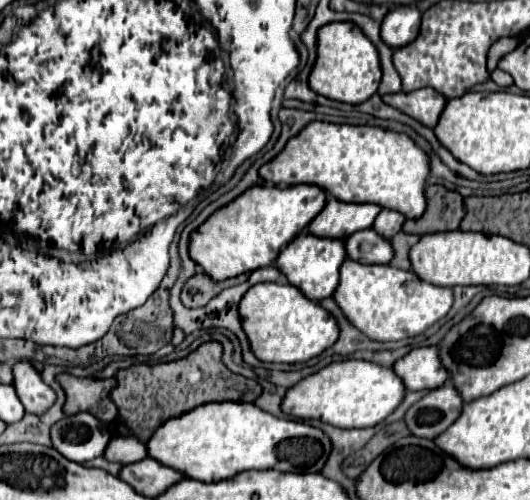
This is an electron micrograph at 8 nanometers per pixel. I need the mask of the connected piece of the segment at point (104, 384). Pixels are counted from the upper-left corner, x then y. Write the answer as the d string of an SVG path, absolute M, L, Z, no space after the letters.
M61 373L57 375L57 381L65 391L65 415L87 411L103 423L111 423L117 417L115 403L109 399L109 389L115 387L113 379L73 377L69 373Z

